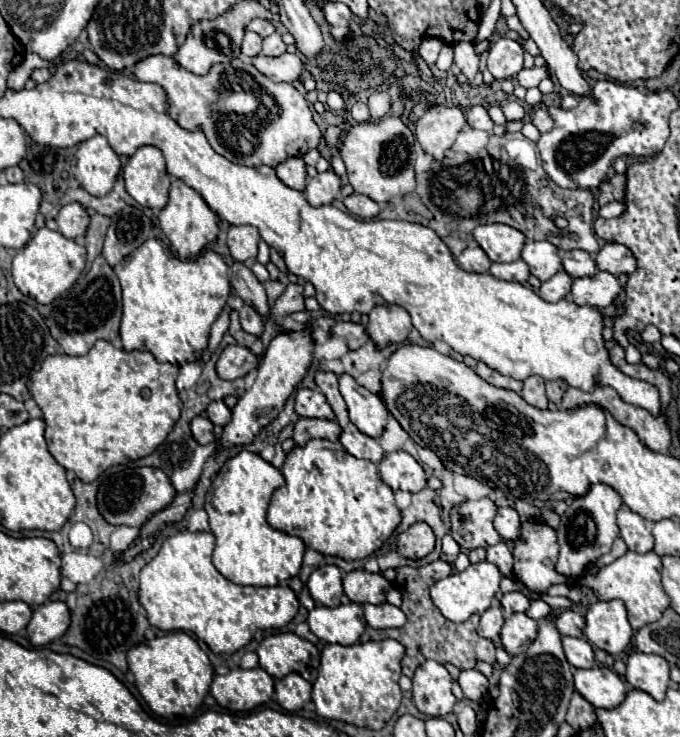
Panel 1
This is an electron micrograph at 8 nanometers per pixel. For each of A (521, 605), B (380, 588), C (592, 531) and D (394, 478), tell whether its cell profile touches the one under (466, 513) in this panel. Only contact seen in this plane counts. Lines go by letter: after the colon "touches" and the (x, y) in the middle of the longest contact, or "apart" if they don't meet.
A: apart
B: apart
C: apart
D: apart

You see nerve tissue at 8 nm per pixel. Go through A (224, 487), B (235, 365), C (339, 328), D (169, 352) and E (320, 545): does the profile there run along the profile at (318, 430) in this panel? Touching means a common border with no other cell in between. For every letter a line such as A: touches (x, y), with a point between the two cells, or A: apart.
A: apart
B: apart
C: apart
D: apart
E: touches (324, 438)

